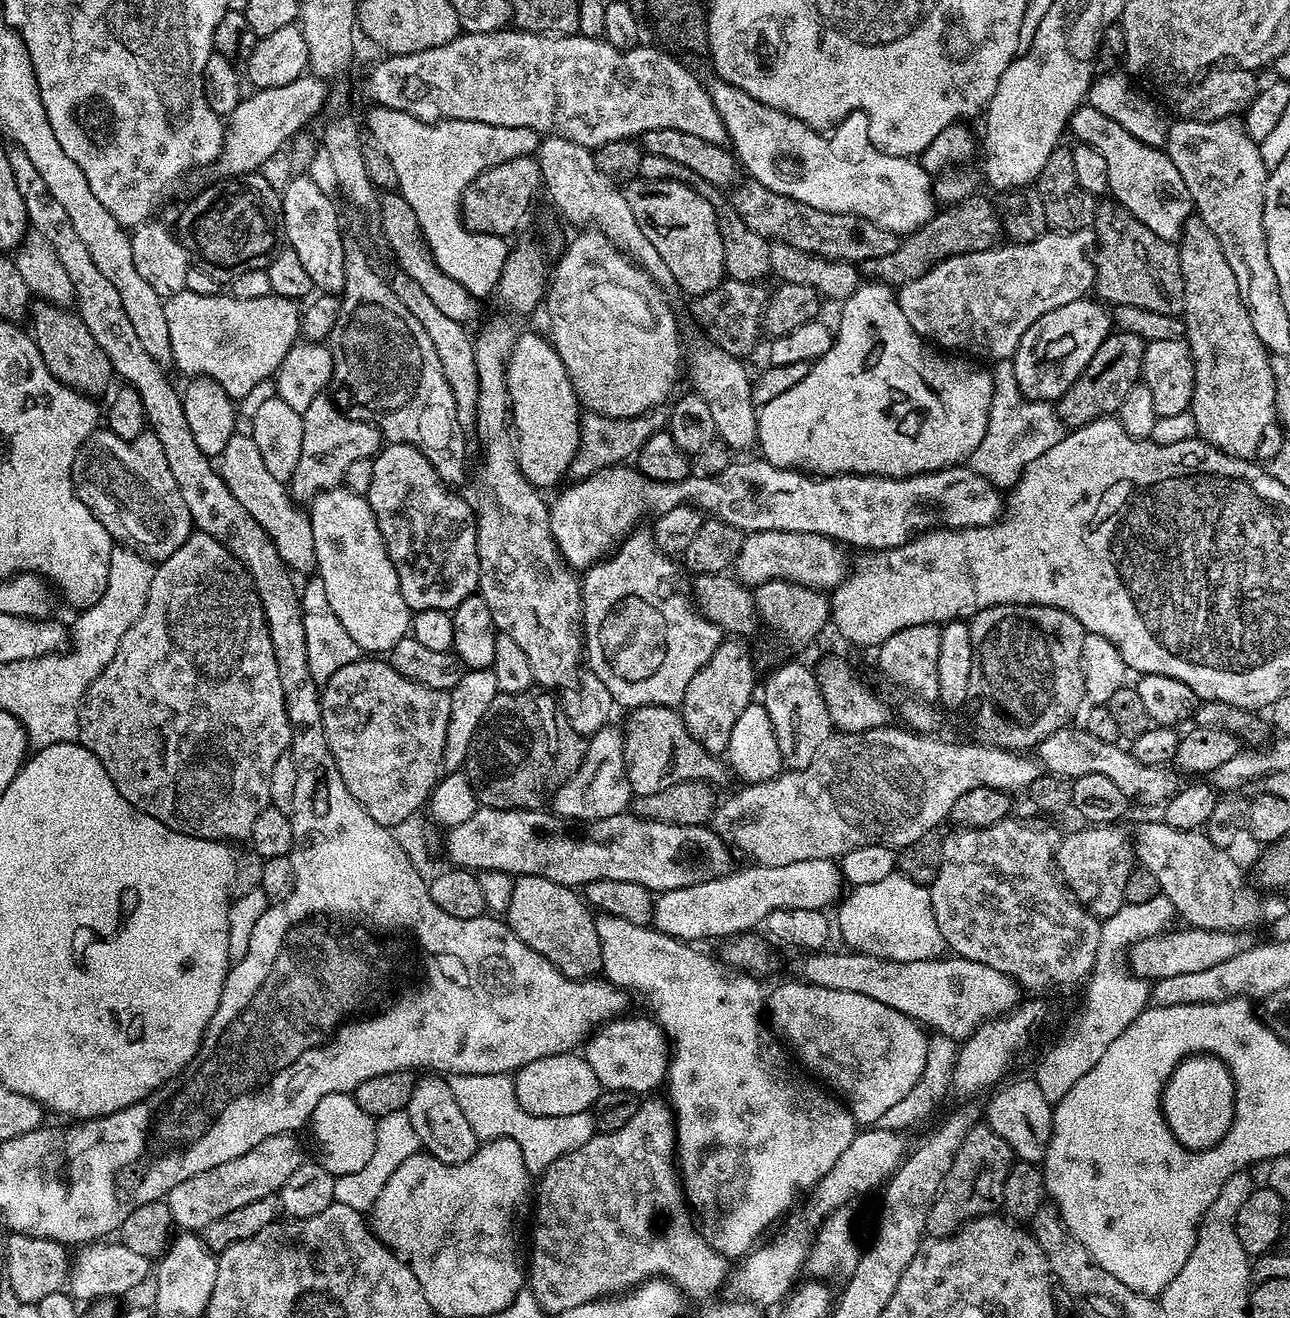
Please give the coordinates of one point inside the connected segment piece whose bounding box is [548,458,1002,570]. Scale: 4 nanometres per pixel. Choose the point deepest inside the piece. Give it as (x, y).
(592, 516)

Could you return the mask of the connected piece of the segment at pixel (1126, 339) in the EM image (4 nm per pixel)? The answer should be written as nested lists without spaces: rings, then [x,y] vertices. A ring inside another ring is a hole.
[[[1112,330],[1109,333],[1102,346],[1098,346],[1098,354],[1090,358],[1090,366],[1082,370],[1074,386],[1070,386],[1070,390],[1066,390],[1066,394],[1059,398],[1058,411],[1065,429],[1081,428],[1102,416],[1119,413],[1130,386],[1140,380],[1145,343],[1142,338],[1138,338],[1138,334],[1119,330]]]

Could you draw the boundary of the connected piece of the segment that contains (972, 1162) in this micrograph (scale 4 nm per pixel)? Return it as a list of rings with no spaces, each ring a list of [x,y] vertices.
[[[977,1122],[966,1138],[962,1138],[962,1146],[958,1146],[958,1154],[954,1154],[954,1166],[950,1166],[950,1174],[946,1174],[934,1206],[930,1206],[930,1218],[926,1218],[927,1235],[950,1236],[974,1218],[999,1213],[1004,1203],[1002,1186],[1006,1186],[1006,1174],[1010,1174],[1013,1163],[1010,1146],[1002,1142],[987,1123]]]

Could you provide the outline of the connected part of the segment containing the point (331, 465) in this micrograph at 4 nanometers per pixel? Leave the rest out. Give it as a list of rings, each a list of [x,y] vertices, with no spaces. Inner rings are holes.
[[[318,394],[302,415],[302,452],[298,454],[298,466],[294,466],[290,493],[293,500],[308,502],[323,489],[337,487],[343,481],[350,462],[375,457],[382,447],[382,437],[372,424],[351,420],[324,394]]]

